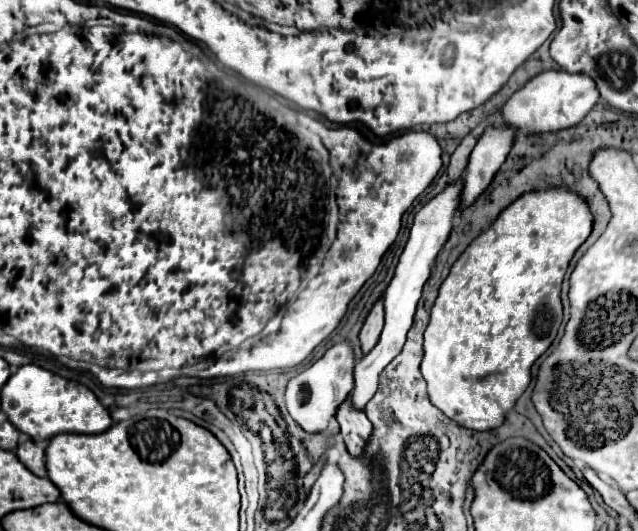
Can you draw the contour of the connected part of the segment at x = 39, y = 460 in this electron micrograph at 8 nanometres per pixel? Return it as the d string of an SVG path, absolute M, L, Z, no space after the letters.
M31 438L19 444L17 456L19 456L19 460L21 460L35 476L47 476L47 470L45 470L45 450L39 448Z

